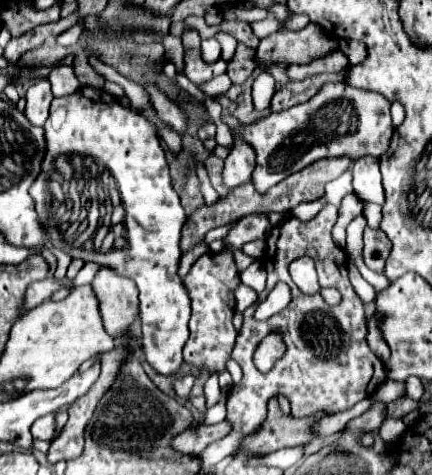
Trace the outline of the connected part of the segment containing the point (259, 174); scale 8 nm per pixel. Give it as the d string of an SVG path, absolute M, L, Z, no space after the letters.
M324 82L316 96L308 102L292 106L282 112L272 112L256 124L236 130L236 136L244 138L256 150L256 168L252 172L252 184L256 192L268 192L274 184L282 182L290 174L306 168L318 158L350 156L352 160L372 154L380 158L392 138L390 102L378 92L364 92L344 82Z

